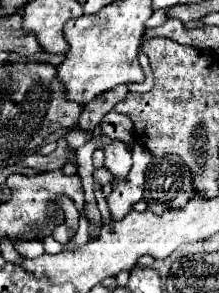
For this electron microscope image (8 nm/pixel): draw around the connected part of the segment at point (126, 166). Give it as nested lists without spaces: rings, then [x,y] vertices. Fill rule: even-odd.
[[[112,141],[110,145],[104,147],[106,153],[106,163],[104,167],[114,175],[114,183],[124,181],[128,171],[130,171],[130,149],[122,141]]]

